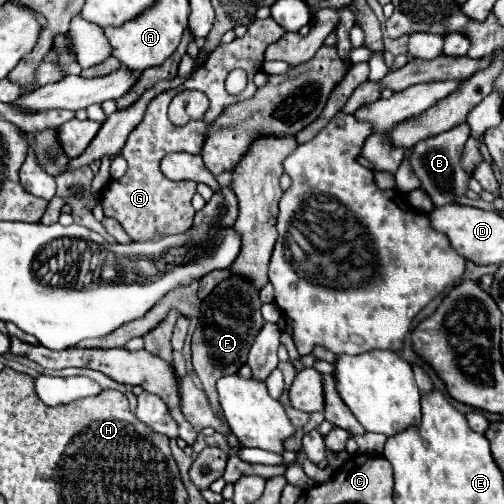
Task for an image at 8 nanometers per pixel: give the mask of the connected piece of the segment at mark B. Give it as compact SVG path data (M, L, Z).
M462 123L450 131L424 139L412 147L412 153L408 157L410 167L412 167L414 175L420 179L420 189L432 199L434 207L456 203L456 197L464 197L464 193L468 189L468 181L472 179L472 175L464 167L460 167L462 149L464 149L468 137L470 137L470 127L468 127L468 123Z

